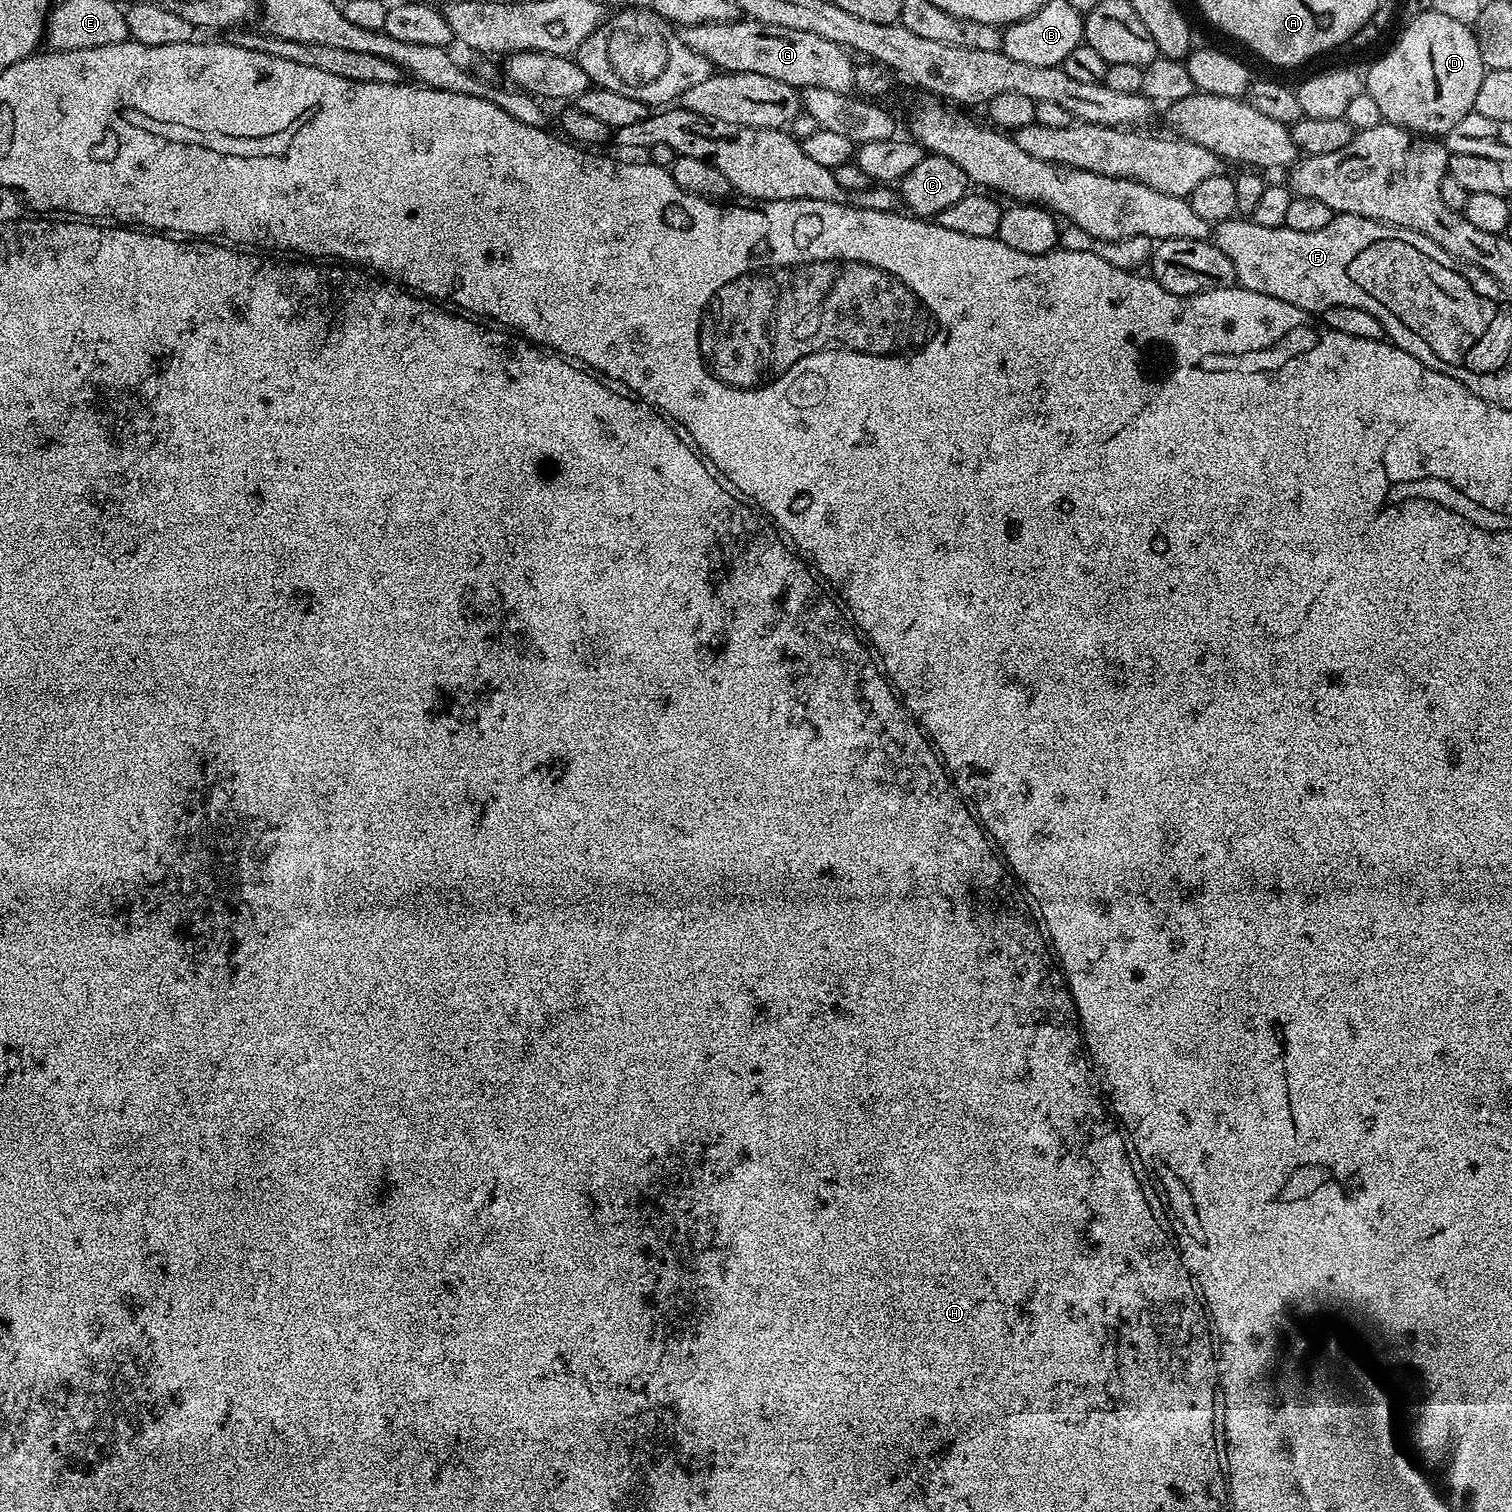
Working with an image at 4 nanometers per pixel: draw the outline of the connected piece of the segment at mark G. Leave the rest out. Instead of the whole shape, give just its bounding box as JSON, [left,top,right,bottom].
[679,18,854,92]

